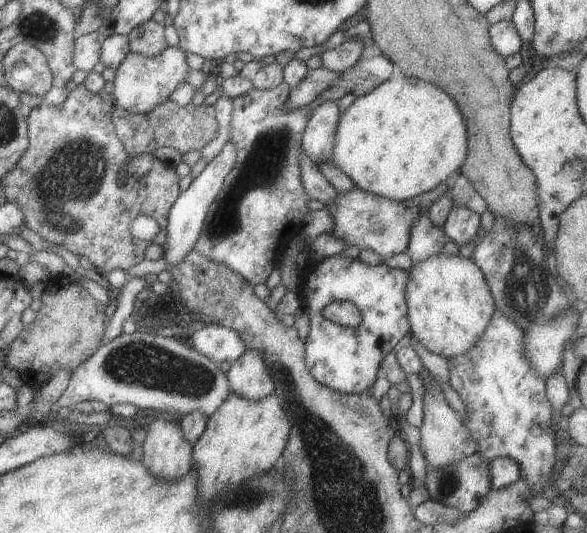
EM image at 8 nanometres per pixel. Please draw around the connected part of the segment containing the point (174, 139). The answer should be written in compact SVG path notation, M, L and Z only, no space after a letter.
M169 98L157 103L144 114L134 114L123 110L122 107L114 106L112 122L118 140L121 141L130 156L151 154L157 148L173 148L182 154L189 151L199 152L218 134L213 106L205 105L203 102L198 106L191 102L178 106Z

